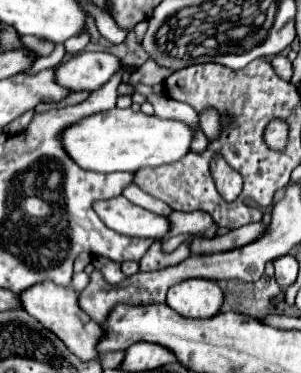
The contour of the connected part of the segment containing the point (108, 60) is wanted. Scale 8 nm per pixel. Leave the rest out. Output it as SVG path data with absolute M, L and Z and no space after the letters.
M78 53L62 61L54 69L54 79L58 85L72 91L96 91L100 85L120 69L118 57L110 53Z

